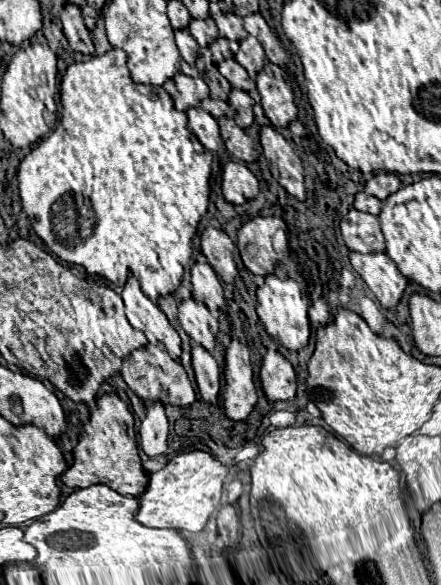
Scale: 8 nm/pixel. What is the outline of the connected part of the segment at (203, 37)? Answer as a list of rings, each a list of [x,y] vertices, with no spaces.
[[[207,17],[207,19],[191,19],[187,29],[195,37],[195,41],[199,43],[201,49],[205,49],[209,43],[213,43],[219,37],[217,25],[215,25],[215,21],[211,17]]]

